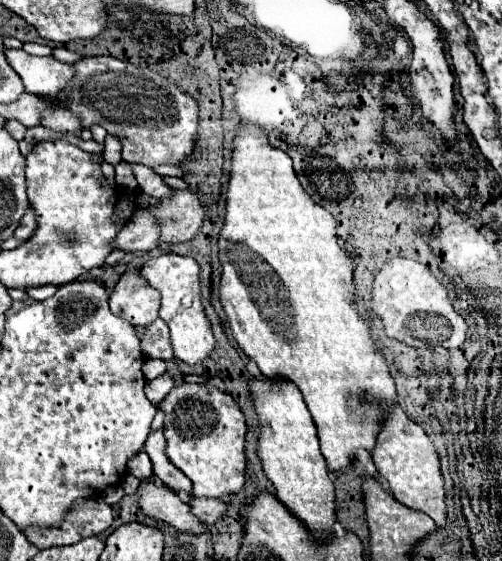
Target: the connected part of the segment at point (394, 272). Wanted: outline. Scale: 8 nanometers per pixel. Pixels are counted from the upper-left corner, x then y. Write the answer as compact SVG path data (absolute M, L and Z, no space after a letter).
M392 258L376 274L372 286L374 312L382 318L384 330L390 338L396 338L408 346L444 346L460 348L466 342L468 324L462 314L452 306L448 298L448 288L438 282L426 266L414 260Z

